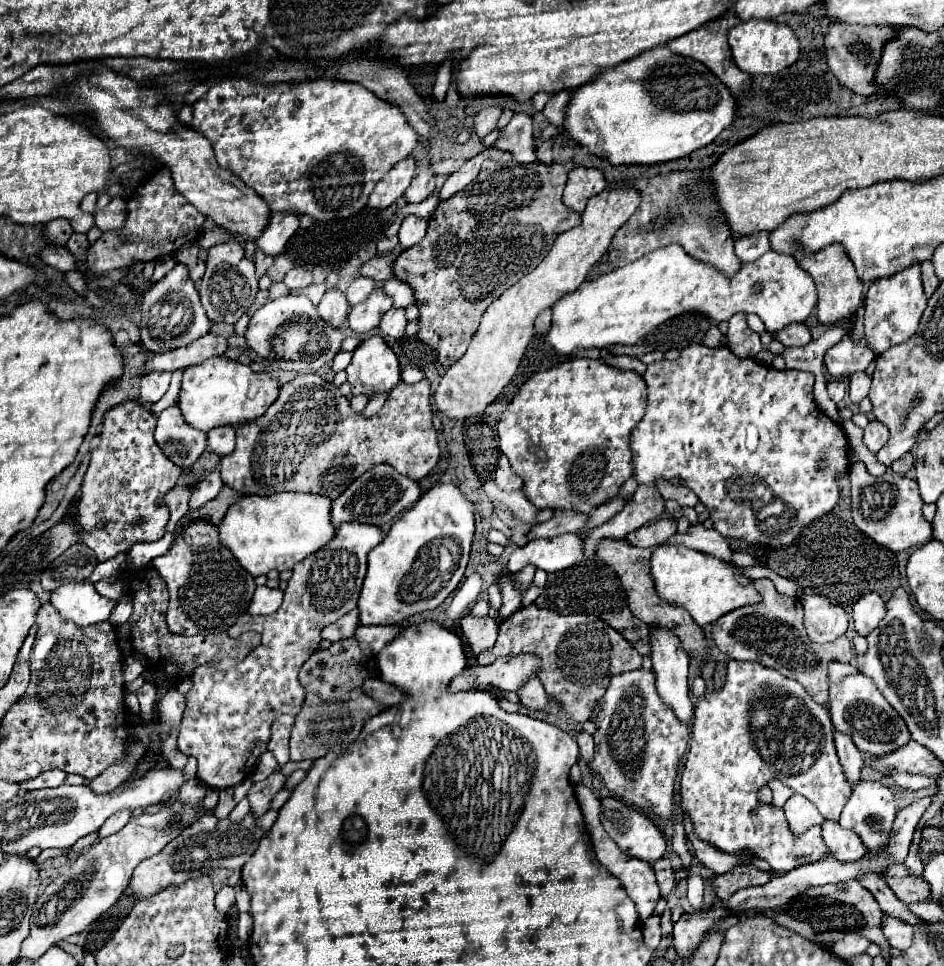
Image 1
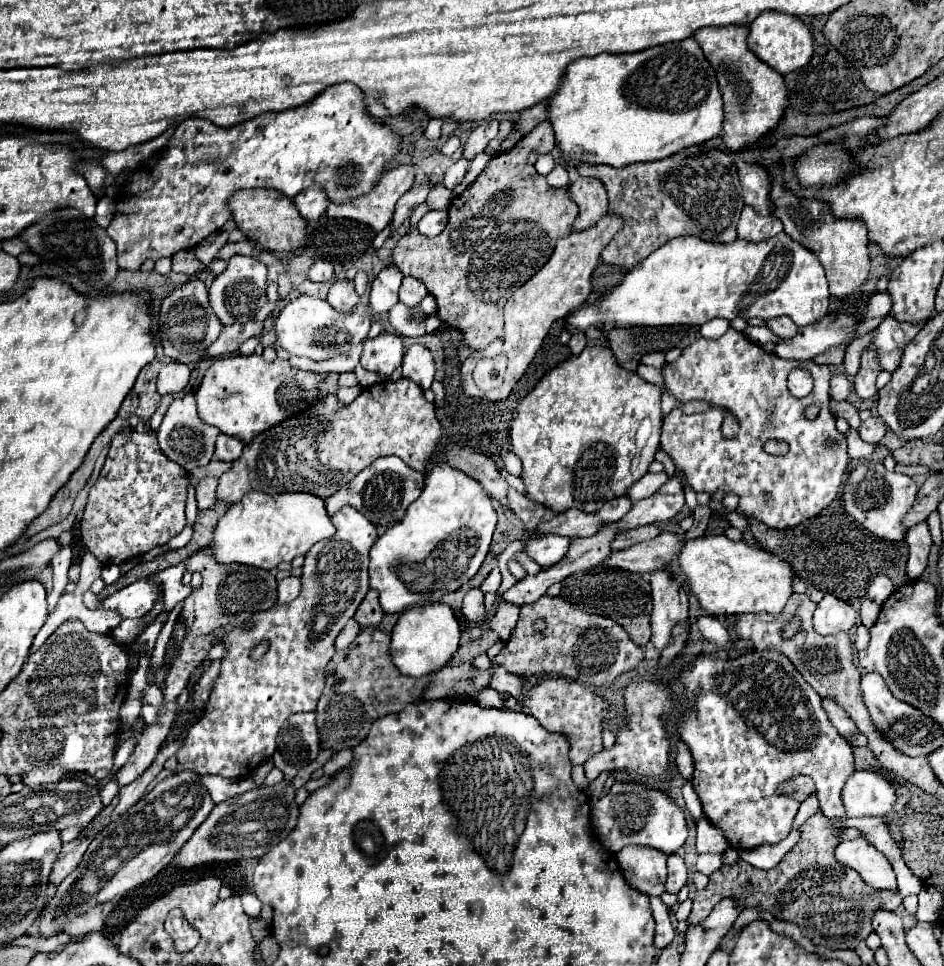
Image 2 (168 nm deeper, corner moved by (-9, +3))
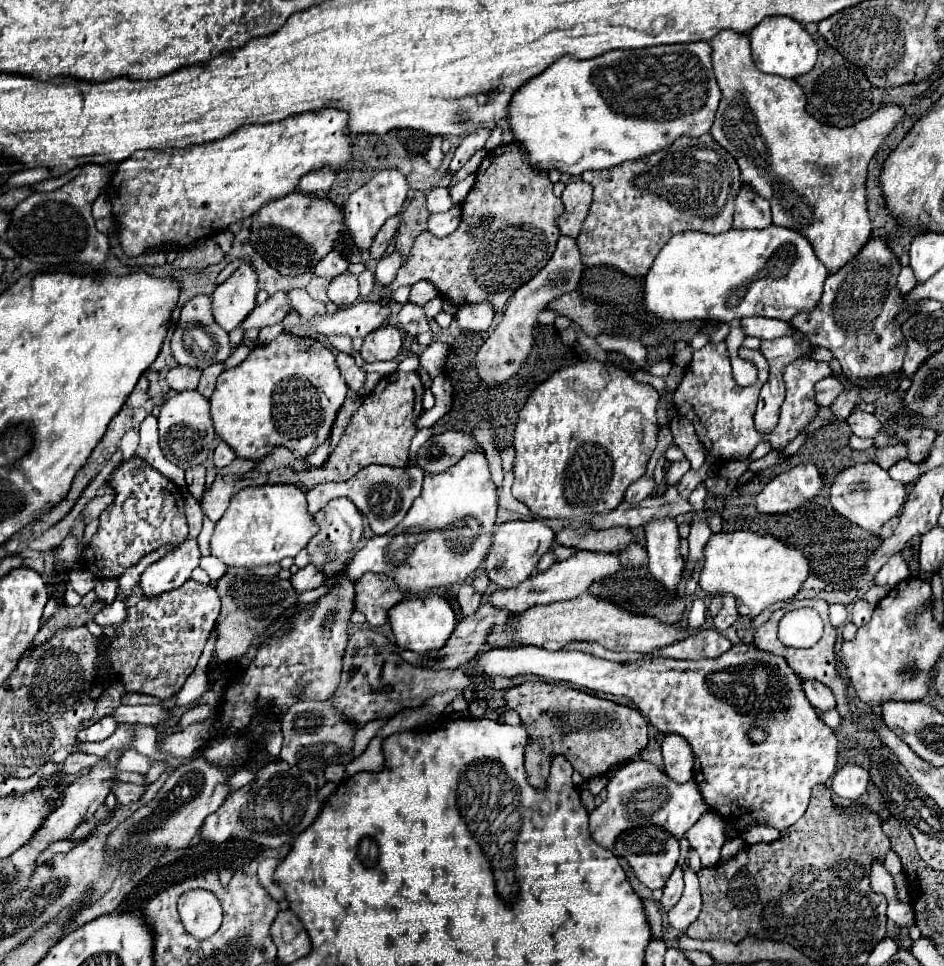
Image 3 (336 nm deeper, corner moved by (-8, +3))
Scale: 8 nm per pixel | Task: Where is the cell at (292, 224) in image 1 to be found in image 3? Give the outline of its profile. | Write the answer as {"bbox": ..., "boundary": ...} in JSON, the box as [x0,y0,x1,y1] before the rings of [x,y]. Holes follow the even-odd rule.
{"bbox":[299,170,335,194],"boundary":[[[313,170],[311,174],[305,174],[299,182],[299,188],[303,194],[327,194],[331,184],[335,180],[335,170]]]}

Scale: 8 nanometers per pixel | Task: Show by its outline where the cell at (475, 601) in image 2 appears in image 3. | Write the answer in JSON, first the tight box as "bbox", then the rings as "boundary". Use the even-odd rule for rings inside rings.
{"bbox":[457,584,483,616],"boundary":[[[463,584],[459,588],[459,592],[457,592],[457,602],[459,602],[459,606],[461,606],[461,610],[463,610],[465,616],[473,614],[479,608],[481,600],[483,600],[483,594],[477,592],[471,584]]]}

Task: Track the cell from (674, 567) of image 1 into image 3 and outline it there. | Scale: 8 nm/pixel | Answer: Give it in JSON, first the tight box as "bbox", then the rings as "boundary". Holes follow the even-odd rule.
{"bbox":[699,532,809,618],"boundary":[[[731,532],[713,534],[707,542],[699,584],[707,594],[735,594],[739,616],[755,618],[767,606],[797,596],[809,574],[809,558],[797,548],[789,546],[785,540],[755,532]]]}

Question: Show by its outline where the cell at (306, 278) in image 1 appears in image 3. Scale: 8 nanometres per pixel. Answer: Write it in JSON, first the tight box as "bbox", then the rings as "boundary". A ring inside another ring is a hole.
{"bbox":[315,252,349,278],"boundary":[[[329,252],[315,268],[315,276],[323,276],[323,278],[335,278],[343,272],[347,272],[349,262],[345,256],[341,256],[339,252]]]}

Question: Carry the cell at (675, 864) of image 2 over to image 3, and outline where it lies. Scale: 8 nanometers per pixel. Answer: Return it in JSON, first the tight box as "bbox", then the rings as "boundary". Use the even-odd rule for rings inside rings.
{"bbox":[661,866,683,912],"boundary":[[[677,866],[663,888],[663,898],[661,898],[663,910],[669,912],[679,902],[681,894],[683,894],[683,870],[681,870],[681,866]]]}

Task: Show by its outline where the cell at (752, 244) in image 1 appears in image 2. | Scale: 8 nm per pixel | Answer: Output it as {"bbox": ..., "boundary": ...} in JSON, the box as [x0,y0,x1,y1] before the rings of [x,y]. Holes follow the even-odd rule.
{"bbox":[738,206,782,242],"boundary":[[[744,206],[738,222],[738,238],[746,242],[764,242],[782,232],[782,222],[776,216],[758,216],[752,206]]]}

